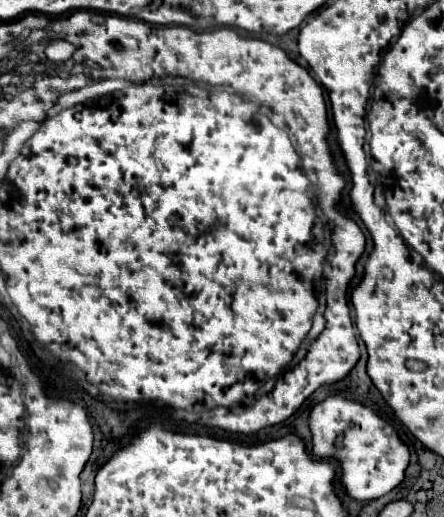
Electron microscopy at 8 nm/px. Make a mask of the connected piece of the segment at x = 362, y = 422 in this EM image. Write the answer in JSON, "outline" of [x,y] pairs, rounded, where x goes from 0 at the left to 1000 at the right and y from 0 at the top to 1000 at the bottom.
{"outline":[[[745,764],[705,787],[696,826],[705,838],[705,880],[718,888],[750,884],[768,892],[773,942],[786,961],[836,969],[876,954],[912,926],[912,907],[921,903],[926,884],[921,865],[836,787],[773,764]]]}

